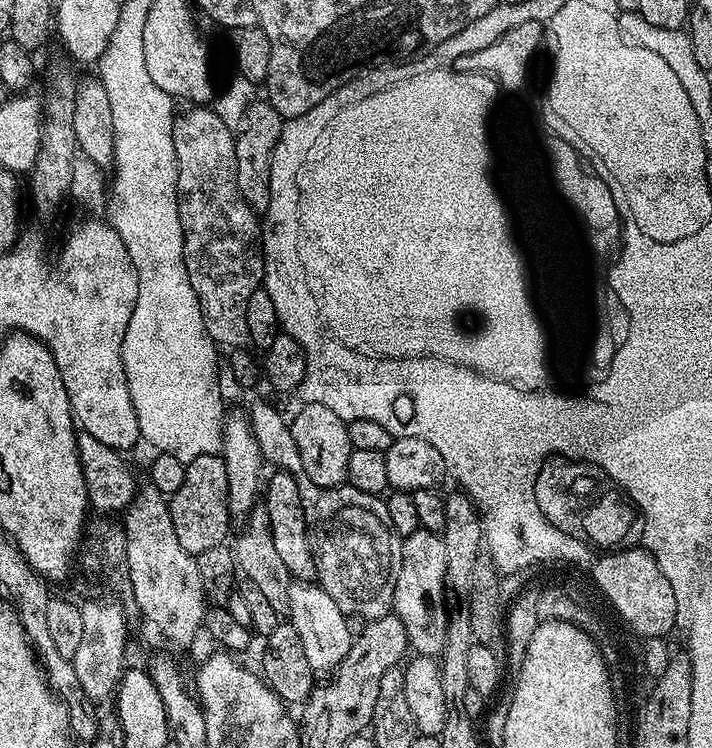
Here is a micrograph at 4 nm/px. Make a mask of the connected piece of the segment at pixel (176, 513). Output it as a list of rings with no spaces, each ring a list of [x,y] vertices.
[[[223,455],[199,456],[186,465],[186,478],[182,486],[170,498],[168,505],[170,518],[174,522],[174,534],[182,542],[182,550],[191,556],[202,554],[212,546],[218,546],[228,540],[228,483]]]

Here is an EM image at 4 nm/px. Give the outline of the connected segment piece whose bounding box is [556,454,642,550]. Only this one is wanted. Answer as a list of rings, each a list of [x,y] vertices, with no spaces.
[[[566,454],[562,459],[568,468],[574,466],[574,470],[576,468],[582,470],[580,476],[590,480],[590,490],[580,500],[576,500],[578,508],[570,508],[570,512],[566,512],[564,526],[557,528],[557,532],[563,533],[567,539],[573,539],[582,544],[590,542],[594,544],[593,547],[599,548],[600,546],[604,548],[603,550],[619,550],[639,545],[642,540],[639,511],[623,495],[608,496],[614,482],[607,465],[600,464],[600,461],[589,457],[575,457],[574,454]]]

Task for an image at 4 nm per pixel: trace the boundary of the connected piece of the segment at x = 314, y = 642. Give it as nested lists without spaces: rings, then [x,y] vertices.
[[[294,582],[290,586],[290,623],[296,628],[299,638],[302,638],[306,659],[310,662],[316,674],[331,674],[335,672],[346,658],[354,639],[353,629],[348,629],[349,617],[340,609],[338,602],[326,594],[326,590],[316,582]]]

